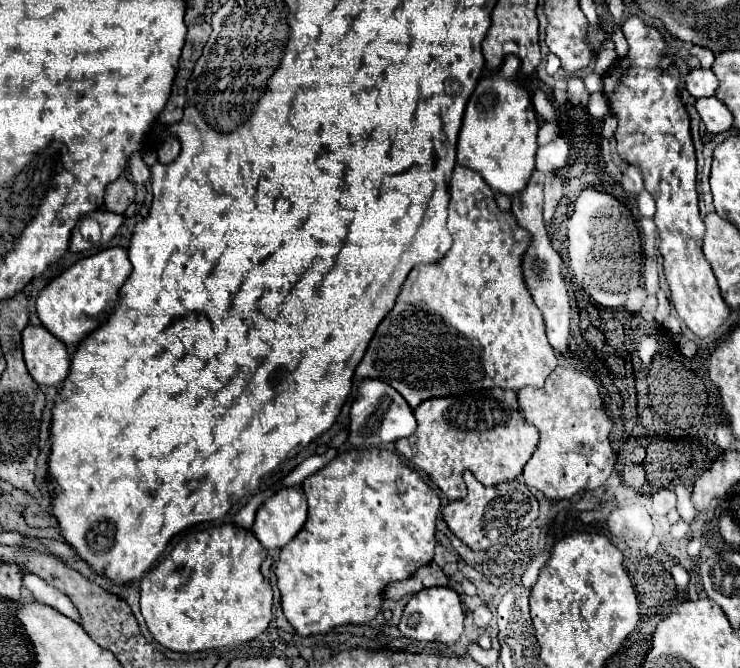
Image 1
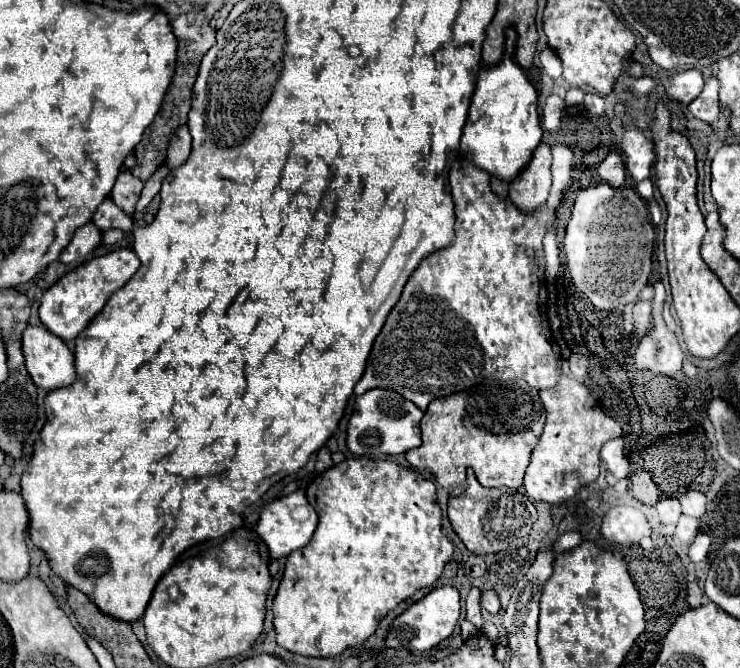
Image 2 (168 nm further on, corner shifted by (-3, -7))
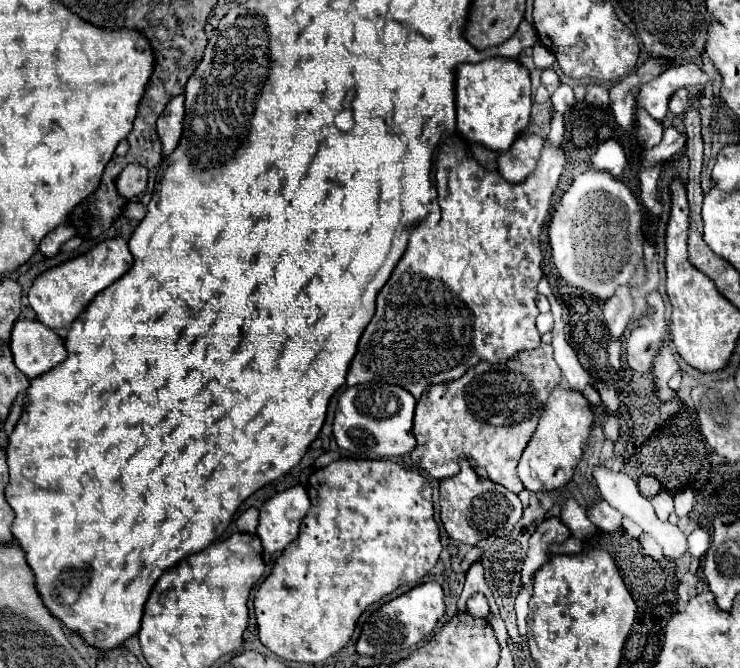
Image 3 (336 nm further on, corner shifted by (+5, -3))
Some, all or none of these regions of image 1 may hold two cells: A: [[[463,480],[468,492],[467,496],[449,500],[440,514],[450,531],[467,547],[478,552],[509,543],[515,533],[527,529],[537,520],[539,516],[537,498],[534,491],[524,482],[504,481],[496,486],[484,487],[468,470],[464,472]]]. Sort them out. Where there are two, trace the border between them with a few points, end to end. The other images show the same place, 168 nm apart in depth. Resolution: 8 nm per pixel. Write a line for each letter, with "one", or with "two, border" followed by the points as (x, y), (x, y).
A: one

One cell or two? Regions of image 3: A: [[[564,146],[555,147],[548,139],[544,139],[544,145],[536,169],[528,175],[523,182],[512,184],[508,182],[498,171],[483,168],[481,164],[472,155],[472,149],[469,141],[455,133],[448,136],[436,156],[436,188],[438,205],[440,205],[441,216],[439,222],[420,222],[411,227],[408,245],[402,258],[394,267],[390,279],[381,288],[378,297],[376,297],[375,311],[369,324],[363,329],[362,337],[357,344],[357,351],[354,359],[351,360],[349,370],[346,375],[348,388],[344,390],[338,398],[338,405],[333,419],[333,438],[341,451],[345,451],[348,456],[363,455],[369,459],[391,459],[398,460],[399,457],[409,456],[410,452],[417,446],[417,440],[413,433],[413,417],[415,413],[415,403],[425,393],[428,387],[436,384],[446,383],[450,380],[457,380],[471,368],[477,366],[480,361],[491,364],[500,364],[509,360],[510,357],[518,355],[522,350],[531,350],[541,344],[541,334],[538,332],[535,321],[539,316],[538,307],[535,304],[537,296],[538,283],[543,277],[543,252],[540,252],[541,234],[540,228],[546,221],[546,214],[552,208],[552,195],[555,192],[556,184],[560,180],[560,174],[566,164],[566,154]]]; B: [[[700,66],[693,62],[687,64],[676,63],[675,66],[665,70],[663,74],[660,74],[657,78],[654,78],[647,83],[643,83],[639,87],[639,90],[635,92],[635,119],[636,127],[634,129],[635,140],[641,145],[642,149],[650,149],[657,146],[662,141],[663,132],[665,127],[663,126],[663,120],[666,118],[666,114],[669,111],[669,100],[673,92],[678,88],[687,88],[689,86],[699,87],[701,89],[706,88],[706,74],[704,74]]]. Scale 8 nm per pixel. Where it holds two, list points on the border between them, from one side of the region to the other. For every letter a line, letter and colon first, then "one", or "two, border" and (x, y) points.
A: two, border (348, 386), (374, 380), (386, 381), (405, 388), (416, 399)
B: two, border (636, 108), (640, 106), (661, 123)

